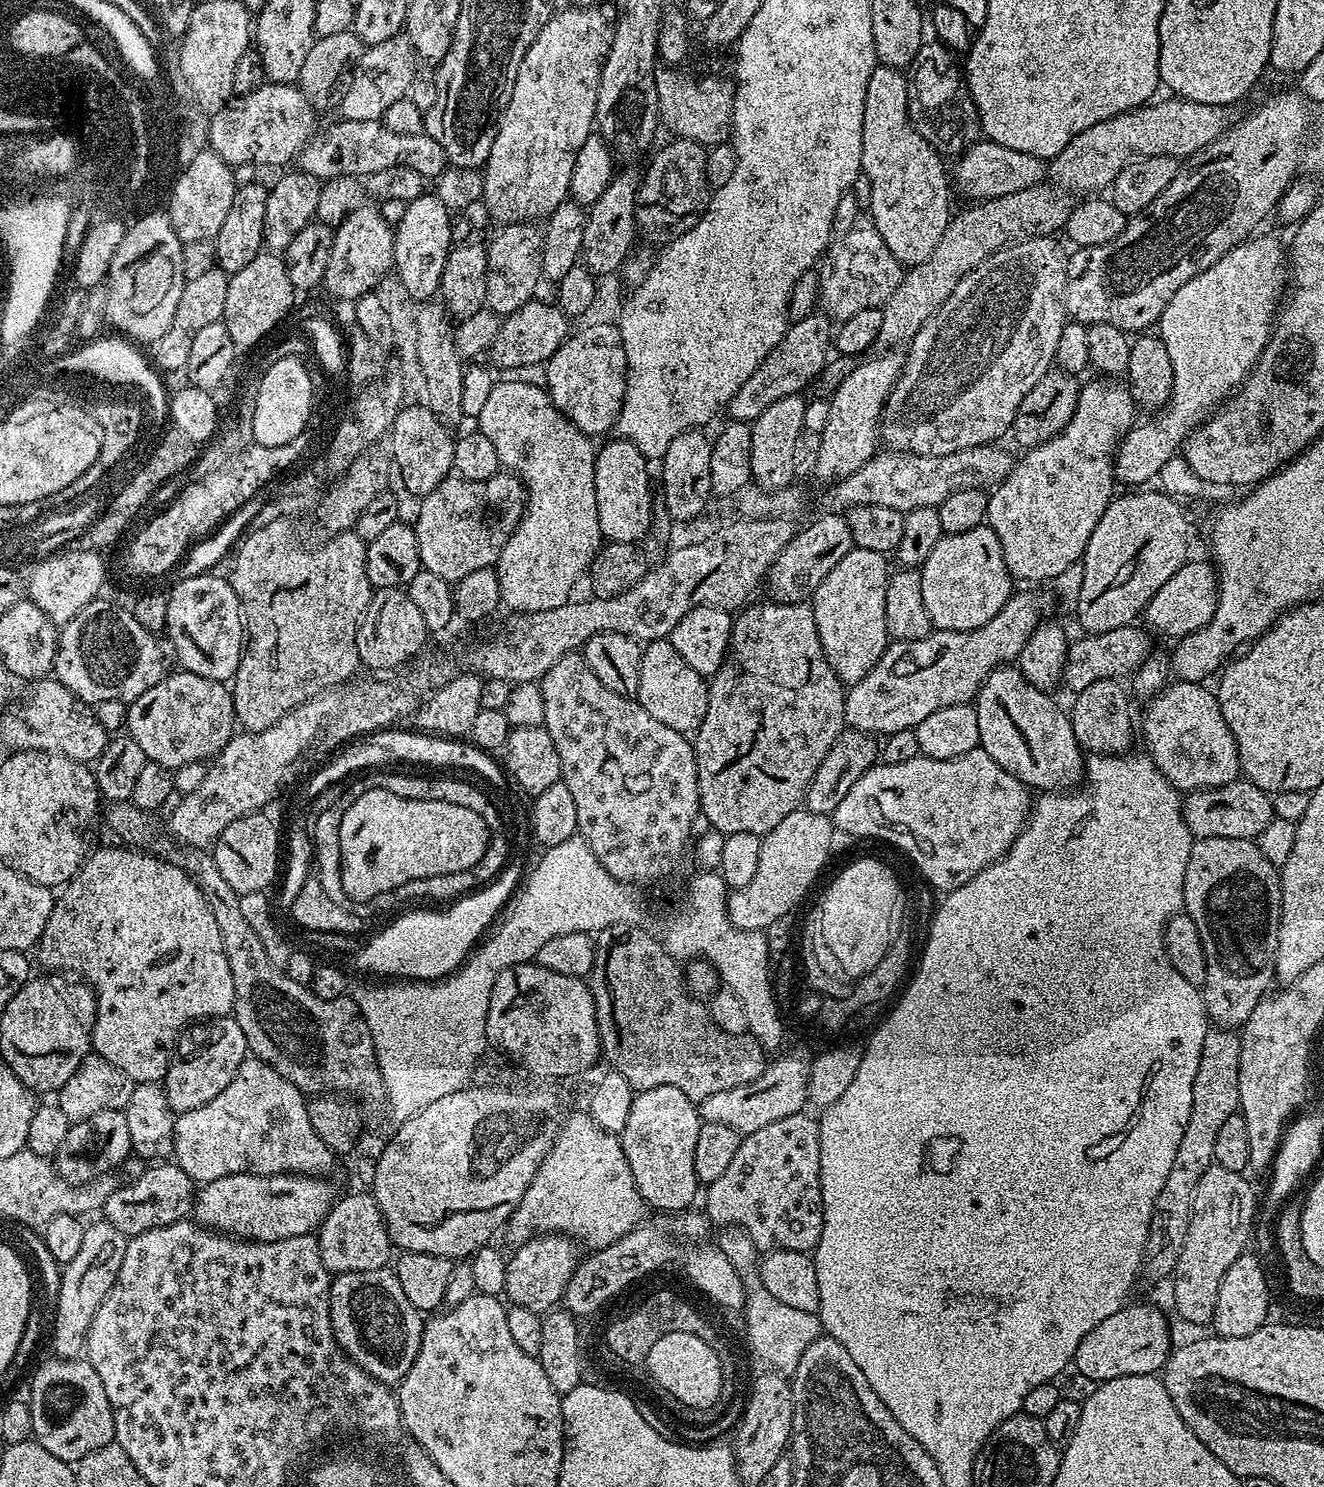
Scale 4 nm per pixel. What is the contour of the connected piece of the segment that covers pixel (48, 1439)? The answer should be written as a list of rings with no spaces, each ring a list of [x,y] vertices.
[[[51,1358],[32,1376],[32,1396],[27,1397],[32,1435],[36,1443],[46,1446],[54,1458],[62,1458],[67,1464],[86,1458],[94,1450],[113,1443],[114,1414],[110,1398],[102,1387],[102,1378],[84,1358]]]

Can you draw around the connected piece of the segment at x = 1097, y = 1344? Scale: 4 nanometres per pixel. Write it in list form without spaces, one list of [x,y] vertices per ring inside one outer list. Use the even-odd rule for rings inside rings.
[[[1129,1302],[1110,1314],[1110,1318],[1102,1318],[1102,1322],[1082,1338],[1074,1368],[1086,1374],[1086,1378],[1094,1378],[1098,1382],[1127,1376],[1150,1376],[1163,1369],[1173,1347],[1167,1318],[1152,1304]]]

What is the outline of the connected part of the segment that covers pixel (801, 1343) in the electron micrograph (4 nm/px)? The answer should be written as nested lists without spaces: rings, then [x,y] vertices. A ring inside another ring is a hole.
[[[745,1232],[737,1235],[736,1248],[726,1242],[719,1245],[722,1254],[730,1258],[730,1266],[738,1270],[742,1278],[742,1286],[746,1293],[746,1303],[742,1309],[744,1320],[748,1323],[748,1344],[765,1360],[769,1369],[783,1374],[796,1371],[802,1354],[806,1354],[806,1346],[814,1342],[822,1334],[820,1317],[815,1312],[797,1310],[794,1306],[786,1306],[786,1302],[778,1302],[770,1290],[766,1290],[764,1279],[760,1276],[758,1249],[755,1242]]]

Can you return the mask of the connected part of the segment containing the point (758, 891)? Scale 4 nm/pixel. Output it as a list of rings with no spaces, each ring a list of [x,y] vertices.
[[[797,810],[786,814],[774,830],[764,833],[758,850],[758,870],[746,886],[734,888],[728,894],[728,917],[736,928],[758,932],[771,924],[779,924],[787,912],[792,912],[804,900],[812,883],[820,876],[828,855],[832,852],[834,825],[831,815]]]

